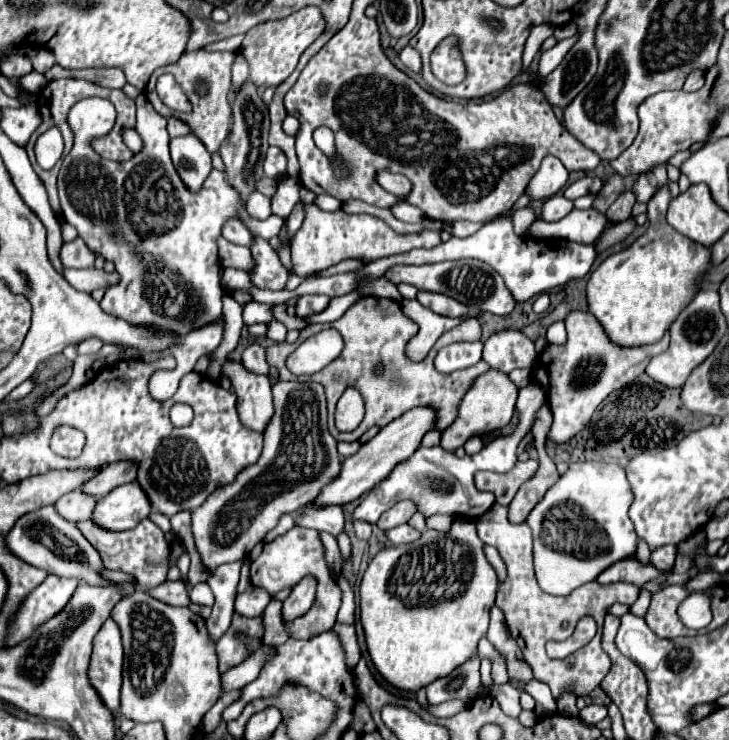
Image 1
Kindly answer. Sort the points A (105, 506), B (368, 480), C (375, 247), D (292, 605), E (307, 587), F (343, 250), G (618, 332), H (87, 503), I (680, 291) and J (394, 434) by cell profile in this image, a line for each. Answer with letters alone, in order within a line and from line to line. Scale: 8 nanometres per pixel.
A
B J
C F
D E
G I
H

